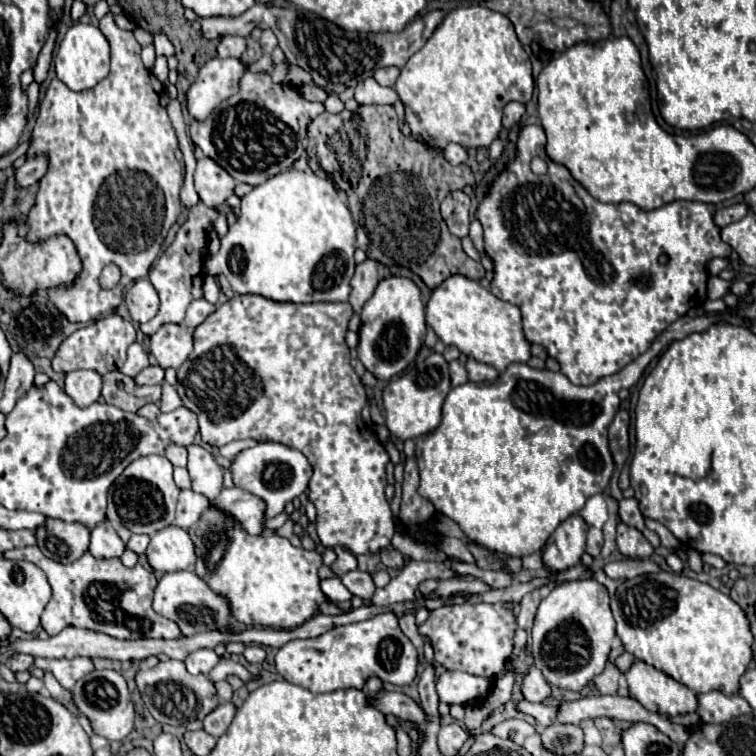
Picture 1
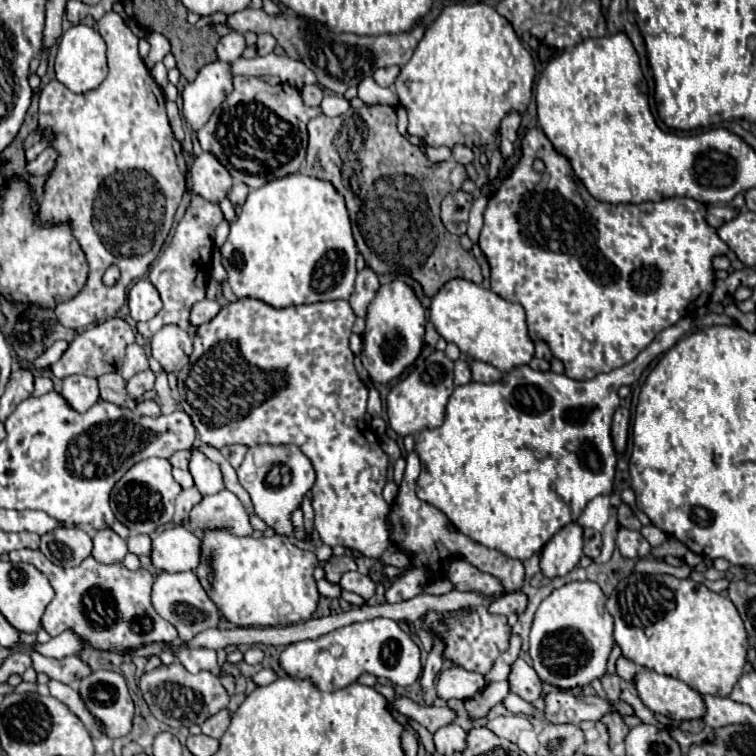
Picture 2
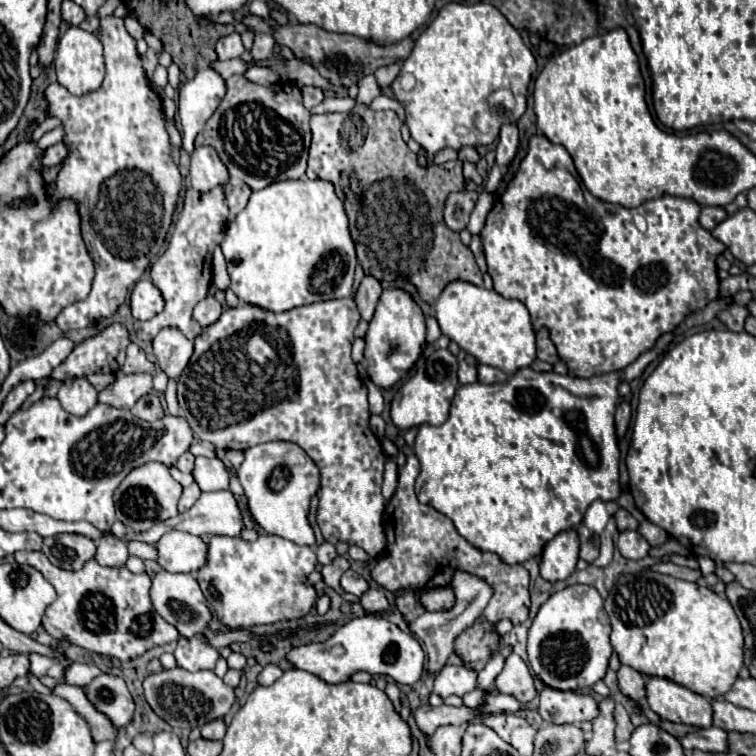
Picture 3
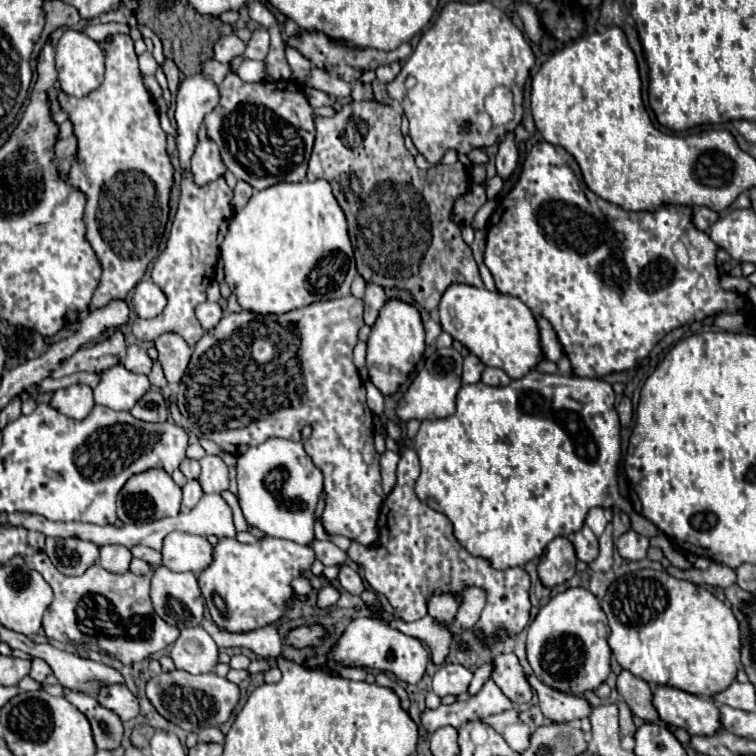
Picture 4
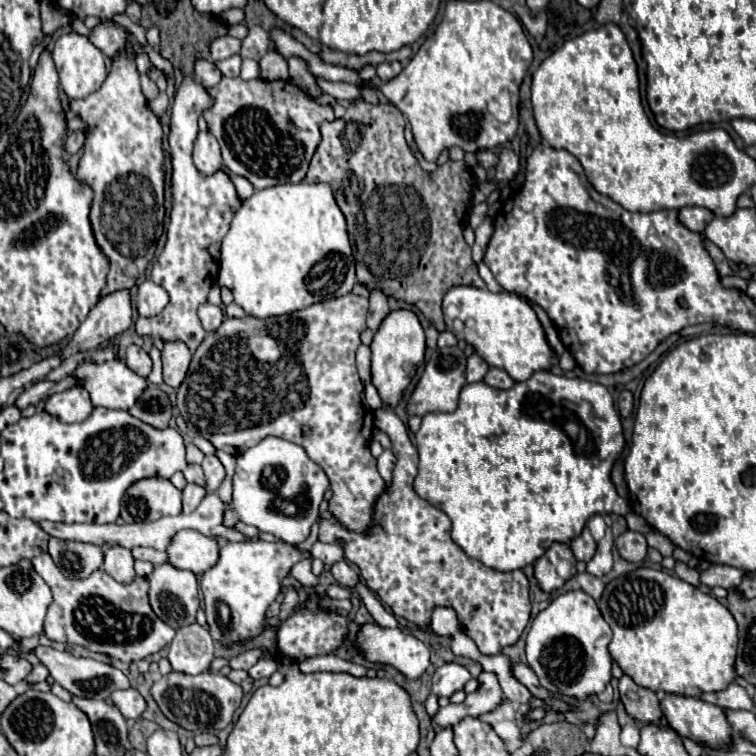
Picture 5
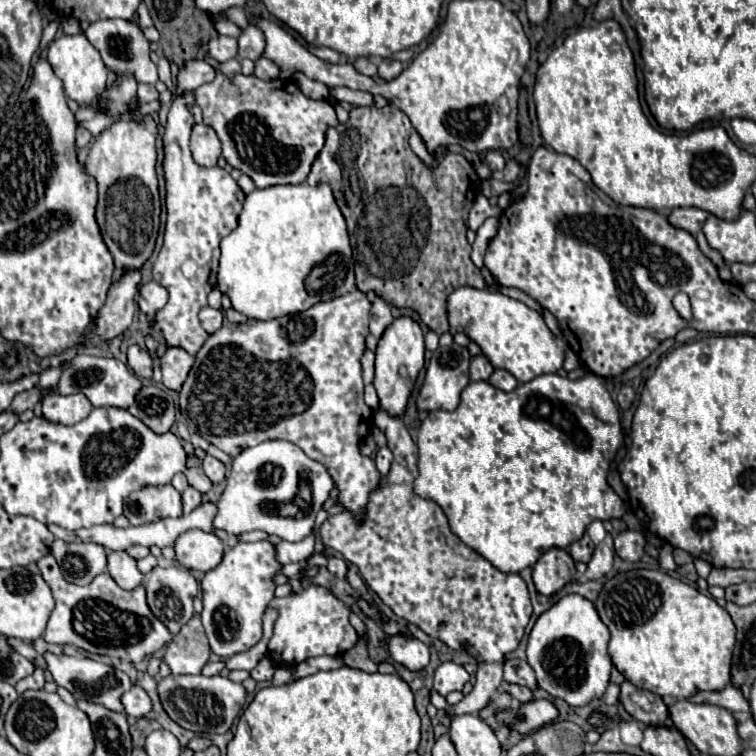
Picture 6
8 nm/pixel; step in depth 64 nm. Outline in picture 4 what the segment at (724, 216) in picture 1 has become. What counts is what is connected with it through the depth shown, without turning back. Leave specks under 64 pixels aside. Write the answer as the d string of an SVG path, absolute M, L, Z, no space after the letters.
M696 208L692 220L694 220L696 228L700 228L700 230L706 232L718 218L720 218L720 214L714 212L714 210L710 210L710 208Z

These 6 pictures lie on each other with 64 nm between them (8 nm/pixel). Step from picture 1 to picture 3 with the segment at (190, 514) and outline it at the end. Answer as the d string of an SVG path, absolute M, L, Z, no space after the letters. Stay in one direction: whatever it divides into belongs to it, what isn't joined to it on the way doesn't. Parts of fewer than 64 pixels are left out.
M192 484L188 488L184 488L180 500L178 500L178 512L186 512L188 508L192 508L192 504L200 498L200 488L198 484Z

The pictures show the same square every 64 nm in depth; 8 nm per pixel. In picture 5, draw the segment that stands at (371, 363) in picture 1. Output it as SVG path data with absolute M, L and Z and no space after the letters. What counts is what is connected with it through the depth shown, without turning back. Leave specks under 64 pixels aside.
M390 310L380 328L374 332L374 340L370 344L372 384L376 386L384 404L398 404L406 386L410 384L410 376L416 374L418 364L424 360L424 348L424 330L418 316L412 310Z

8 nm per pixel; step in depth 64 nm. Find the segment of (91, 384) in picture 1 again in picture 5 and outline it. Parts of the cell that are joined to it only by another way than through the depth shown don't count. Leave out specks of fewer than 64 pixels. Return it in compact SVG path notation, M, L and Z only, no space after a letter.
M74 386L64 392L56 392L46 400L46 412L58 416L62 422L86 420L92 412L92 400L84 388Z

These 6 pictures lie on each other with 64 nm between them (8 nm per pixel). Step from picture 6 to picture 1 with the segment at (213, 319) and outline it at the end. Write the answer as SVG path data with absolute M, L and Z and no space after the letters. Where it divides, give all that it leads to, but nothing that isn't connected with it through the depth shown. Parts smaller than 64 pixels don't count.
M200 298L200 300L194 300L190 306L188 306L188 312L186 312L186 318L184 318L184 324L186 324L186 328L196 328L198 324L202 324L212 312L214 312L214 304L210 304L210 302L206 302L204 298Z

